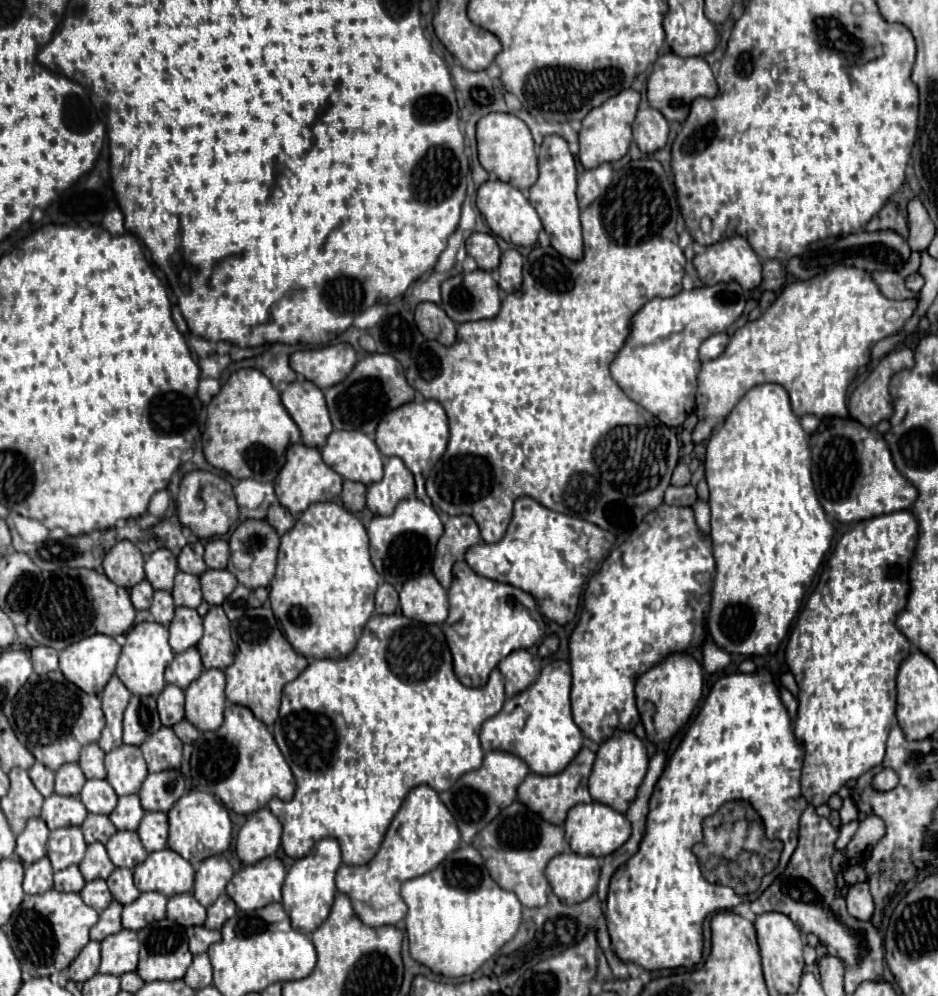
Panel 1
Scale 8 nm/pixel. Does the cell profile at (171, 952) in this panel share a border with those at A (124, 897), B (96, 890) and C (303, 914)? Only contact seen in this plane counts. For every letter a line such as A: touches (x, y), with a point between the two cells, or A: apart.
A: apart
B: apart
C: apart

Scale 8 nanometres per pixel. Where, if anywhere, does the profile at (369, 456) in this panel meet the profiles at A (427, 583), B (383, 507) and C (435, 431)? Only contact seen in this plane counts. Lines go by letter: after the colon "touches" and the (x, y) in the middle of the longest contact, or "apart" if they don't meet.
A: apart
B: touches (382, 475)
C: touches (377, 447)

